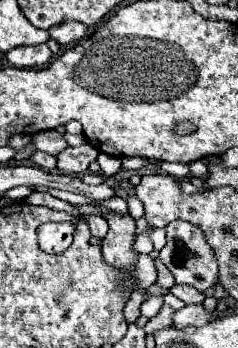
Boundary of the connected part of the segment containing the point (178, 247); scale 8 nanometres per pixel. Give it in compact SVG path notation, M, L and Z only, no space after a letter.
M173 221L167 227L167 245L161 249L159 259L173 273L177 285L191 285L199 291L207 291L217 283L217 261L213 257L211 247L205 241L203 231L187 221Z

